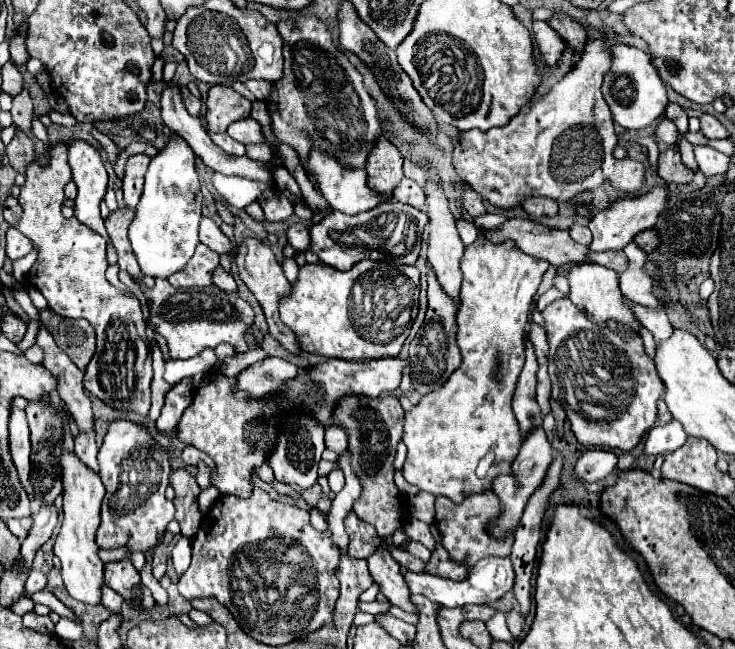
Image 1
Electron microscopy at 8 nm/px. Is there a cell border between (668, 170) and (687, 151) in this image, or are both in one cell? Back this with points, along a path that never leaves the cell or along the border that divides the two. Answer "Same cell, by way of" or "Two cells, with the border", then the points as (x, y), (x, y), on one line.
Two cells, with the border (676, 146), (680, 152), (684, 166), (692, 170), (694, 174)

